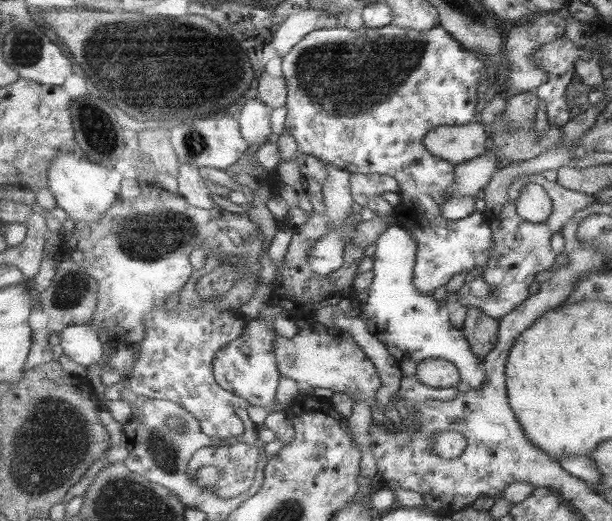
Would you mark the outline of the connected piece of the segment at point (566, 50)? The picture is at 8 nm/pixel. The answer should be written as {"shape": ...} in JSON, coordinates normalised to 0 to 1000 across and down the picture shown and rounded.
{"shape":[[[925,71],[910,77],[908,81],[887,88],[876,104],[877,127],[889,129],[897,144],[894,159],[889,159],[877,175],[876,186],[879,192],[891,196],[894,207],[894,223],[899,238],[912,238],[913,242],[923,242],[931,228],[930,211],[936,200],[930,200],[930,188],[925,184],[936,154],[943,148],[941,142],[941,119],[944,113],[962,115],[969,109],[969,102],[964,98],[954,98],[951,92],[944,92],[935,79],[930,79]]]}

